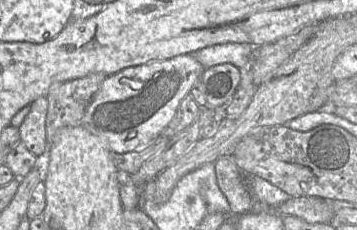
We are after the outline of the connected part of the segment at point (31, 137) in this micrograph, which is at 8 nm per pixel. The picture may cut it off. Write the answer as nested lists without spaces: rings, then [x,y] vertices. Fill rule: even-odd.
[[[40,96],[30,104],[30,112],[20,125],[20,141],[35,156],[39,156],[47,149],[46,116],[48,101],[46,96]]]

